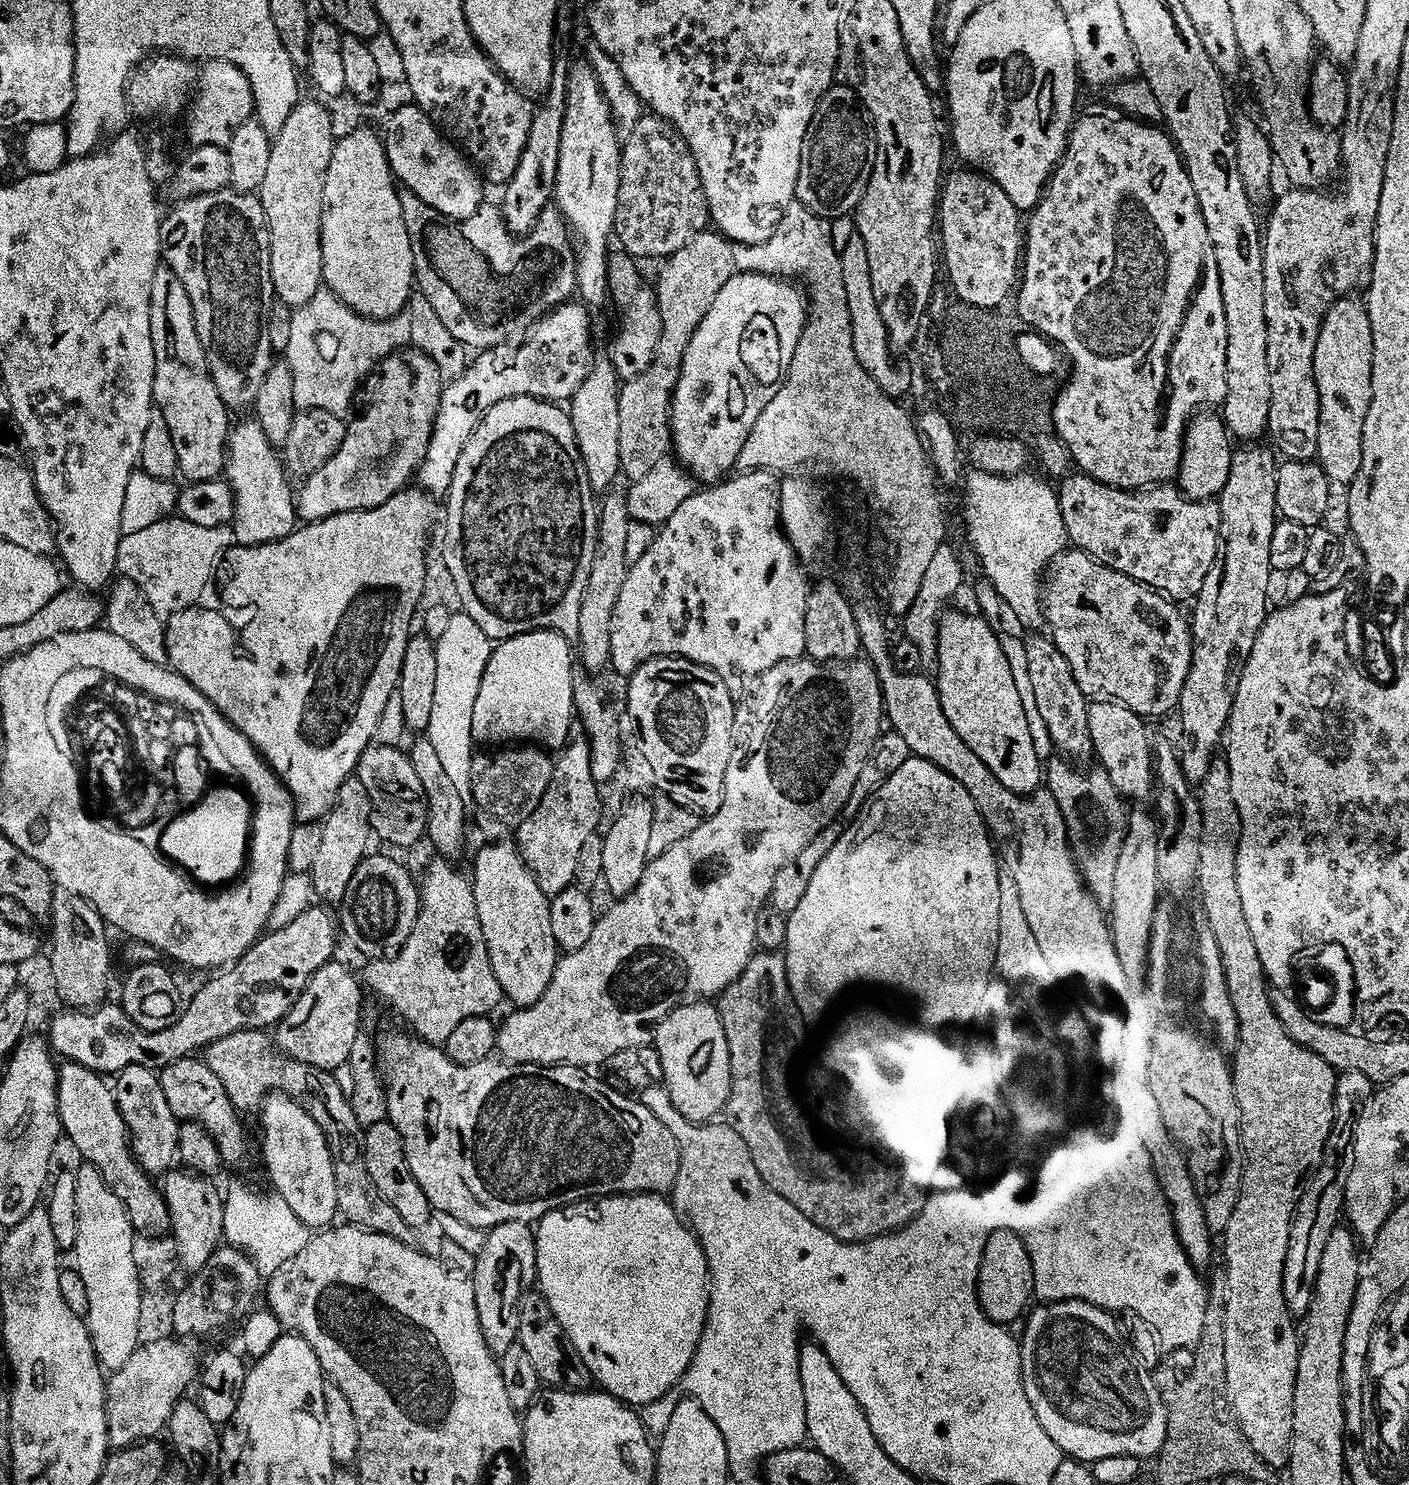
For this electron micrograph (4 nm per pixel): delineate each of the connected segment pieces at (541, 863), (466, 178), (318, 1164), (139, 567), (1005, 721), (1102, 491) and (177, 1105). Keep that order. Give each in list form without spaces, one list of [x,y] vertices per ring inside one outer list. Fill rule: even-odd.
[[[580,738],[577,744],[569,743],[559,756],[542,802],[514,833],[520,857],[549,898],[577,883],[578,850],[582,850],[586,838],[597,835],[600,818],[599,787],[592,773],[587,739]]]
[[[411,106],[391,113],[387,119],[388,136],[383,137],[383,142],[384,149],[388,151],[388,164],[392,168],[393,177],[401,185],[404,183],[403,187],[407,191],[418,194],[418,198],[422,198],[426,206],[438,210],[450,220],[469,220],[471,216],[478,214],[480,208],[485,207],[484,188],[486,189],[486,184],[479,171],[473,167],[467,155],[437,128],[423,110]]]
[[[287,1094],[269,1095],[263,1101],[260,1114],[264,1123],[264,1164],[272,1179],[271,1187],[286,1200],[308,1229],[327,1229],[339,1213],[334,1162],[327,1134],[318,1122],[314,1122],[312,1115]]]
[[[165,518],[158,521],[156,525],[125,535],[118,546],[116,566],[123,579],[134,582],[138,590],[146,594],[152,608],[161,614],[175,614],[183,608],[192,607],[200,599],[204,587],[212,582],[212,573],[218,561],[229,548],[233,547],[233,544],[231,527],[194,526],[194,522],[186,522],[179,518]]]
[[[948,610],[940,617],[939,632],[936,636],[940,673],[934,676],[934,683],[940,691],[942,710],[946,710],[950,726],[958,730],[958,738],[962,738],[962,742],[966,742],[966,746],[970,746],[970,750],[974,750],[974,754],[978,754],[978,758],[982,758],[982,762],[990,766],[994,778],[998,778],[1002,786],[1022,796],[1028,796],[1041,787],[1042,757],[1038,750],[1034,750],[1030,722],[1026,722],[1026,706],[1022,706],[1018,686],[1014,683],[1014,670],[1010,670],[1010,662],[1006,662],[1006,654],[1002,650],[997,629],[983,615],[975,615]]]
[[[1083,474],[1063,477],[1058,484],[1058,495],[1062,522],[1066,522],[1066,534],[1073,549],[1085,552],[1099,564],[1126,574],[1147,588],[1162,590],[1173,601],[1195,601],[1220,549],[1222,514],[1216,500],[1189,500],[1176,486],[1153,486],[1147,490],[1115,488]]]
[[[200,1058],[175,1060],[170,1066],[159,1069],[162,1094],[166,1094],[166,1102],[170,1102],[170,1110],[174,1110],[177,1120],[200,1124],[212,1135],[225,1165],[240,1164],[248,1156],[248,1132],[240,1121],[242,1113],[234,1106],[230,1094],[226,1094],[226,1086],[222,1086],[218,1074],[214,1074],[203,1059],[196,1059]]]

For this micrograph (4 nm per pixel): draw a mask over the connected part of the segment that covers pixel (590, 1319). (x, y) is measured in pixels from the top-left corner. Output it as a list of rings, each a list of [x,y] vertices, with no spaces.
[[[637,1194],[634,1196],[605,1196],[582,1200],[579,1204],[570,1204],[567,1208],[555,1208],[547,1212],[538,1222],[536,1234],[536,1275],[539,1291],[544,1293],[546,1302],[550,1302],[550,1310],[554,1310],[554,1318],[566,1330],[574,1350],[586,1362],[593,1381],[608,1395],[620,1400],[637,1410],[645,1404],[653,1404],[665,1399],[672,1387],[683,1381],[685,1374],[694,1362],[694,1354],[702,1342],[702,1330],[708,1317],[708,1263],[696,1233],[682,1219],[681,1213],[663,1195]]]

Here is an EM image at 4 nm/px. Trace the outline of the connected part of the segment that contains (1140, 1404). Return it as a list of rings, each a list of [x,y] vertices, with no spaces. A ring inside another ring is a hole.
[[[1063,1300],[1057,1304],[1045,1303],[1036,1313],[1034,1312],[1027,1317],[1027,1320],[1029,1319],[1028,1329],[1025,1330],[1024,1336],[1022,1335],[1026,1398],[1030,1398],[1030,1406],[1034,1406],[1034,1414],[1038,1414],[1038,1422],[1042,1422],[1042,1430],[1046,1430],[1046,1434],[1050,1434],[1050,1438],[1054,1438],[1061,1453],[1065,1457],[1081,1461],[1089,1466],[1097,1464],[1100,1460],[1122,1458],[1123,1456],[1129,1456],[1141,1462],[1147,1462],[1151,1456],[1151,1460],[1159,1457],[1167,1442],[1168,1407],[1164,1403],[1161,1390],[1156,1389],[1156,1384],[1152,1381],[1151,1374],[1148,1373],[1149,1369],[1140,1361],[1136,1356],[1136,1351],[1125,1340],[1117,1317],[1113,1313],[1106,1312],[1102,1308],[1095,1308],[1093,1304],[1087,1304],[1081,1300]]]

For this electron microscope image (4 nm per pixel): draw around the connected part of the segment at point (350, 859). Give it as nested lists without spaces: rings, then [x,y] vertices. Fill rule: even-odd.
[[[358,778],[342,782],[334,806],[322,821],[321,832],[322,842],[319,844],[318,854],[314,856],[310,873],[312,886],[315,895],[325,900],[321,900],[325,905],[336,906],[343,901],[354,870],[358,870],[358,866],[369,851],[368,839],[371,841],[374,836],[370,794],[366,794],[366,786],[362,786]]]

